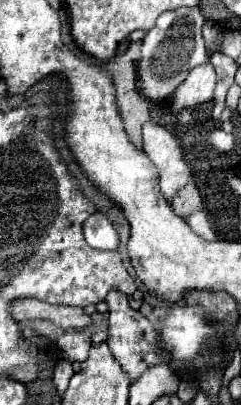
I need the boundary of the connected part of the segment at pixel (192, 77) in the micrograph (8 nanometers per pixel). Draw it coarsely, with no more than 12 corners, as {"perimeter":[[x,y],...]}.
{"perimeter":[[210,61],[194,67],[174,91],[174,111],[210,101],[216,71]]}

